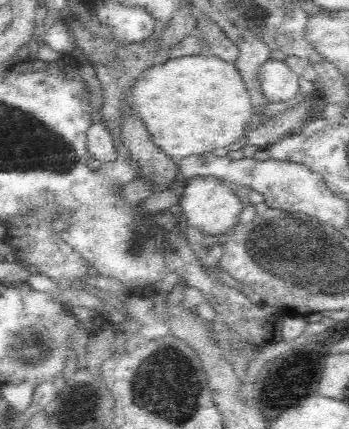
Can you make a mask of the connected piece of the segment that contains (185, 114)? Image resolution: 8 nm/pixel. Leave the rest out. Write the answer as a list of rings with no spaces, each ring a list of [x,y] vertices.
[[[208,45],[198,55],[168,58],[168,61],[146,68],[135,79],[130,90],[130,106],[136,118],[140,118],[146,126],[152,142],[177,162],[190,155],[210,152],[213,150],[212,147],[228,147],[233,142],[241,141],[246,133],[246,126],[255,112],[250,102],[250,94],[234,62],[221,60],[213,55]]]

